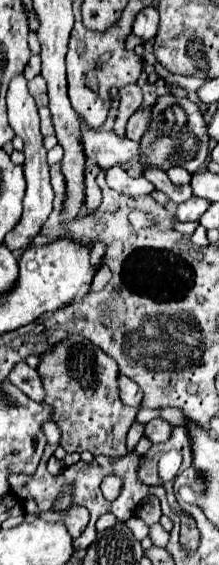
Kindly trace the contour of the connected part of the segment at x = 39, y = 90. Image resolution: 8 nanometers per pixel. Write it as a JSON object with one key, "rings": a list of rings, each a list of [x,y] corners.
{"rings":[[[35,76],[33,80],[29,80],[27,88],[29,88],[31,96],[35,98],[37,106],[47,106],[47,90],[45,90],[45,80],[41,76]]]}

